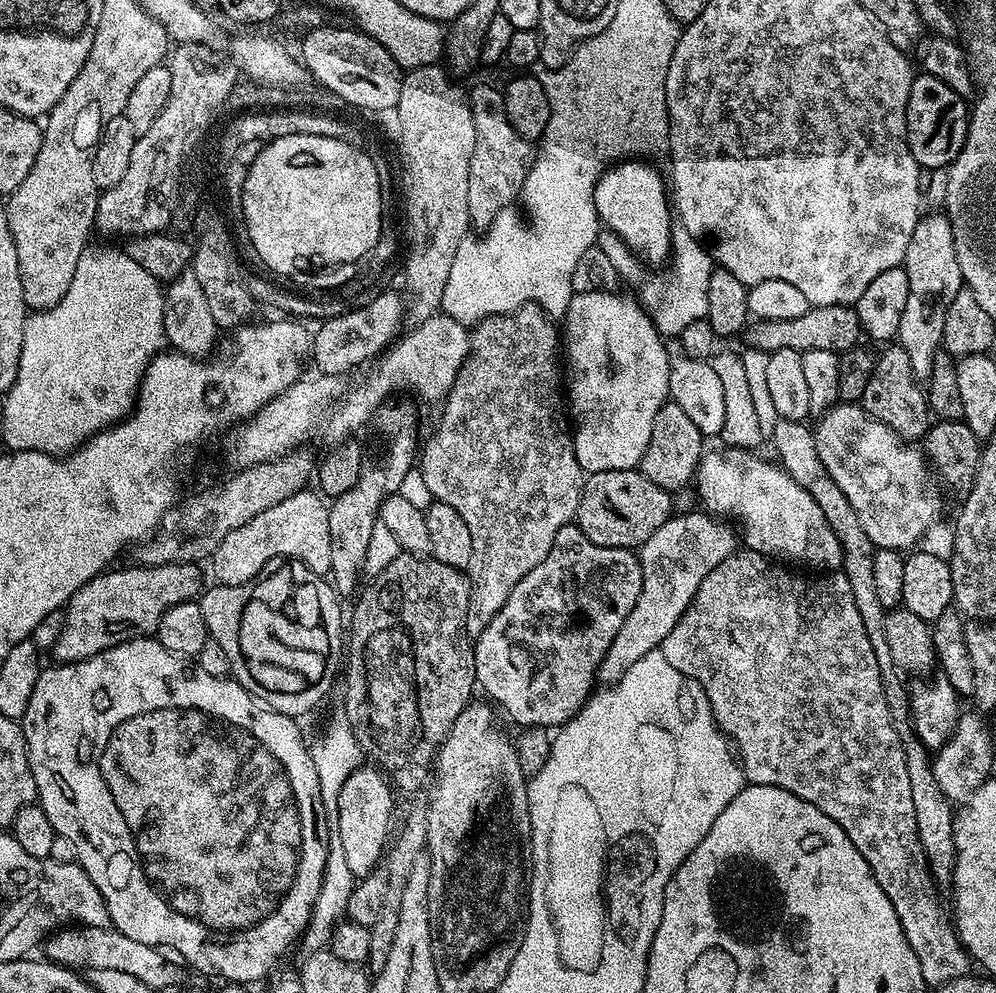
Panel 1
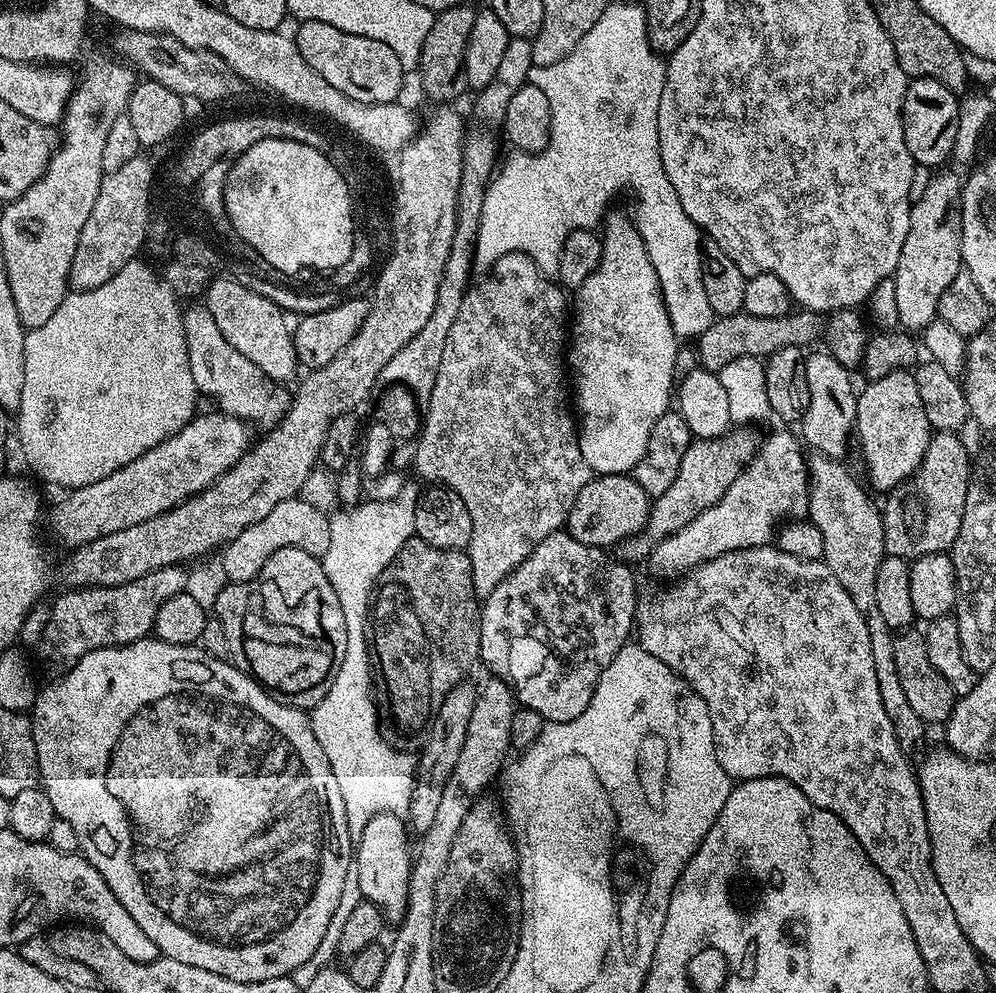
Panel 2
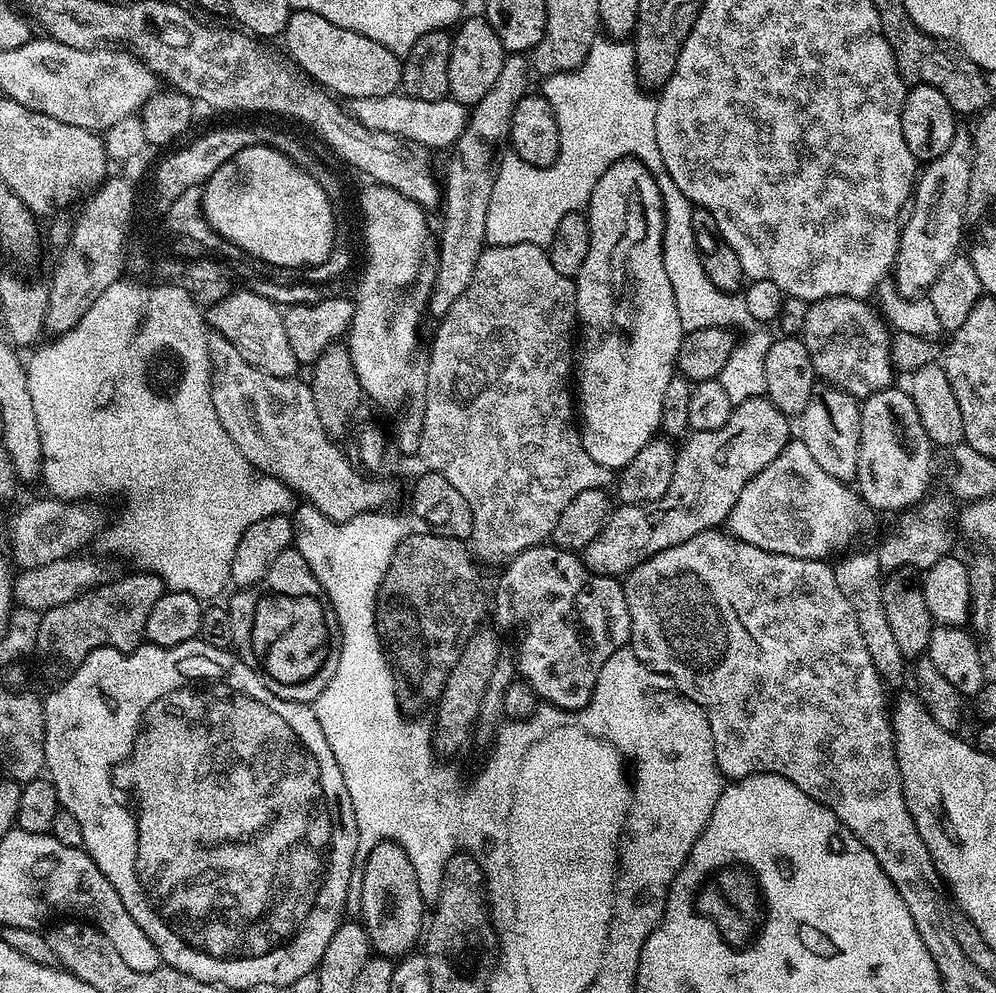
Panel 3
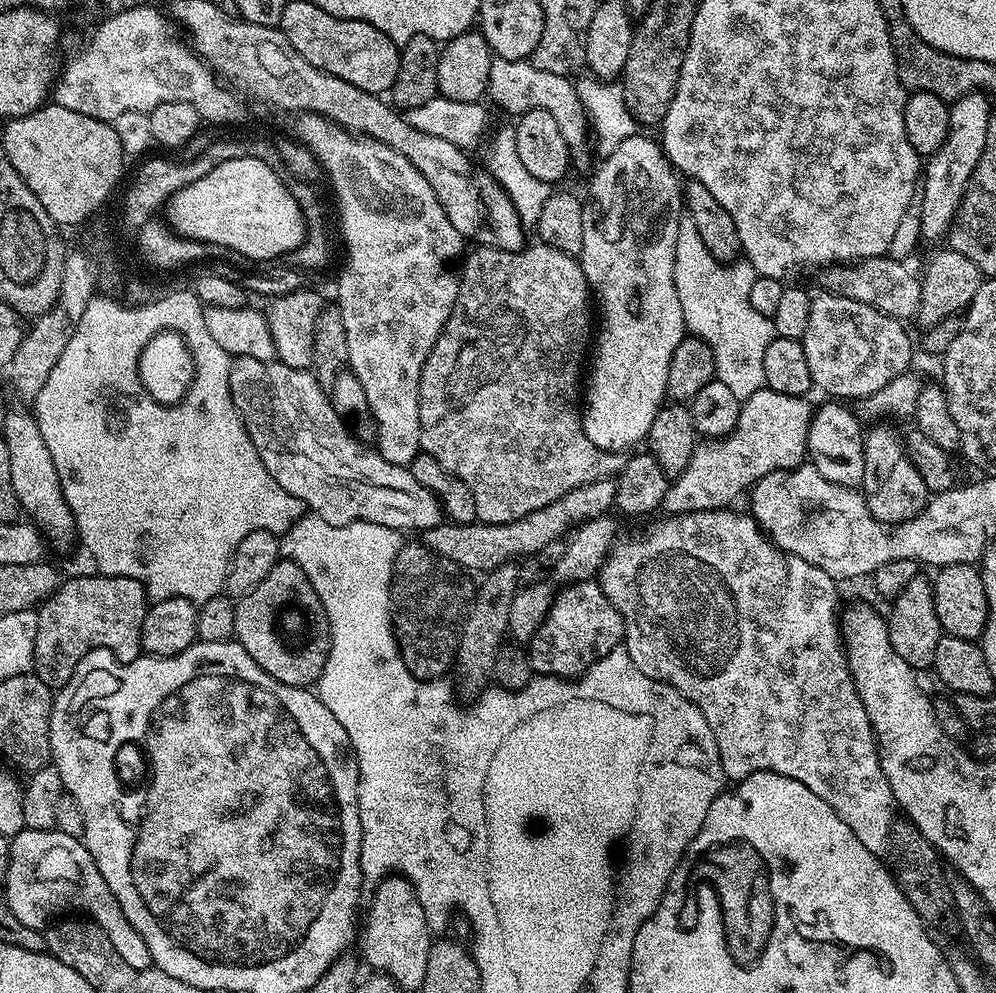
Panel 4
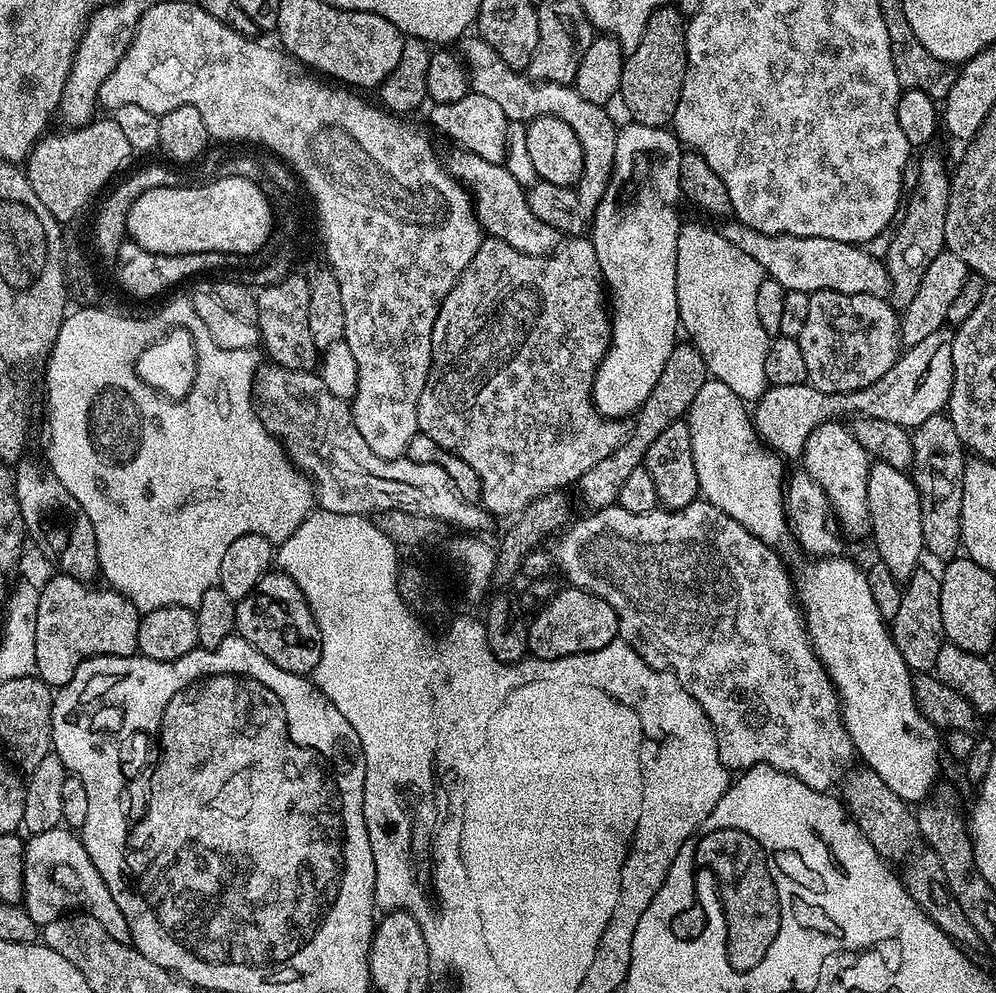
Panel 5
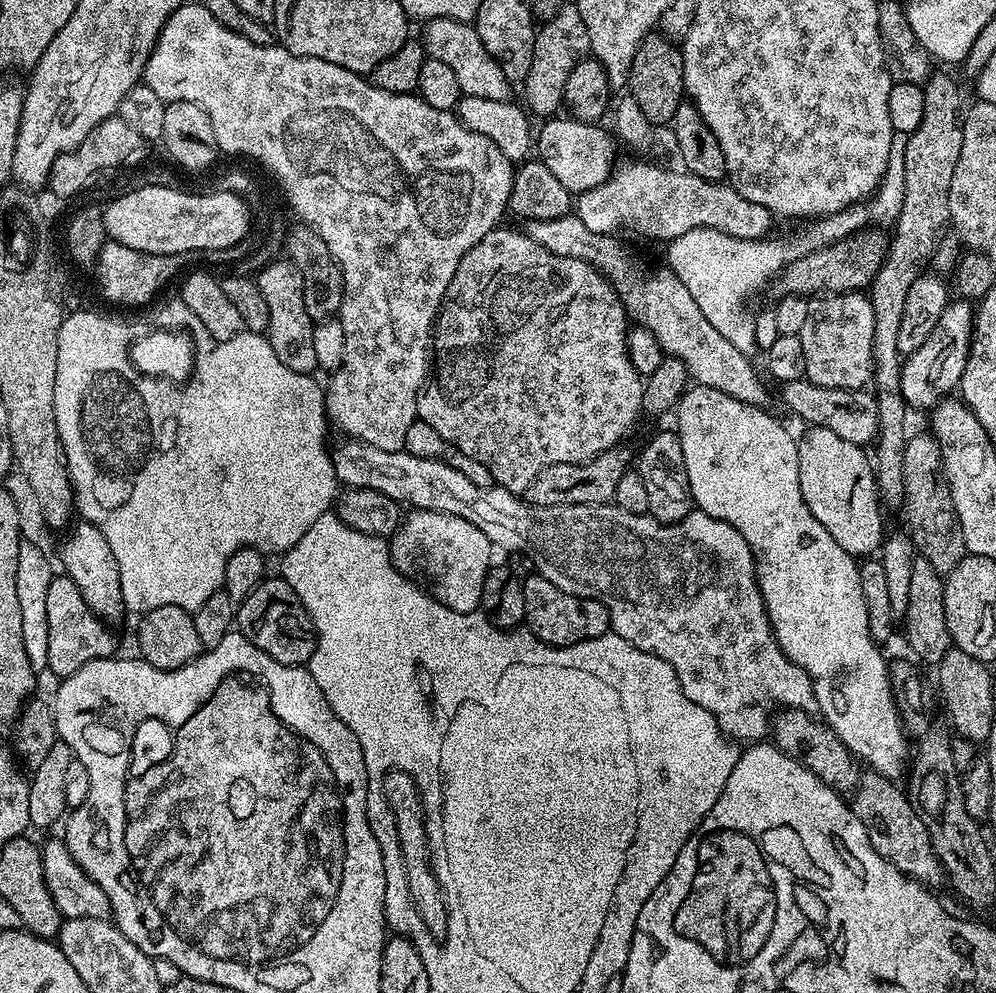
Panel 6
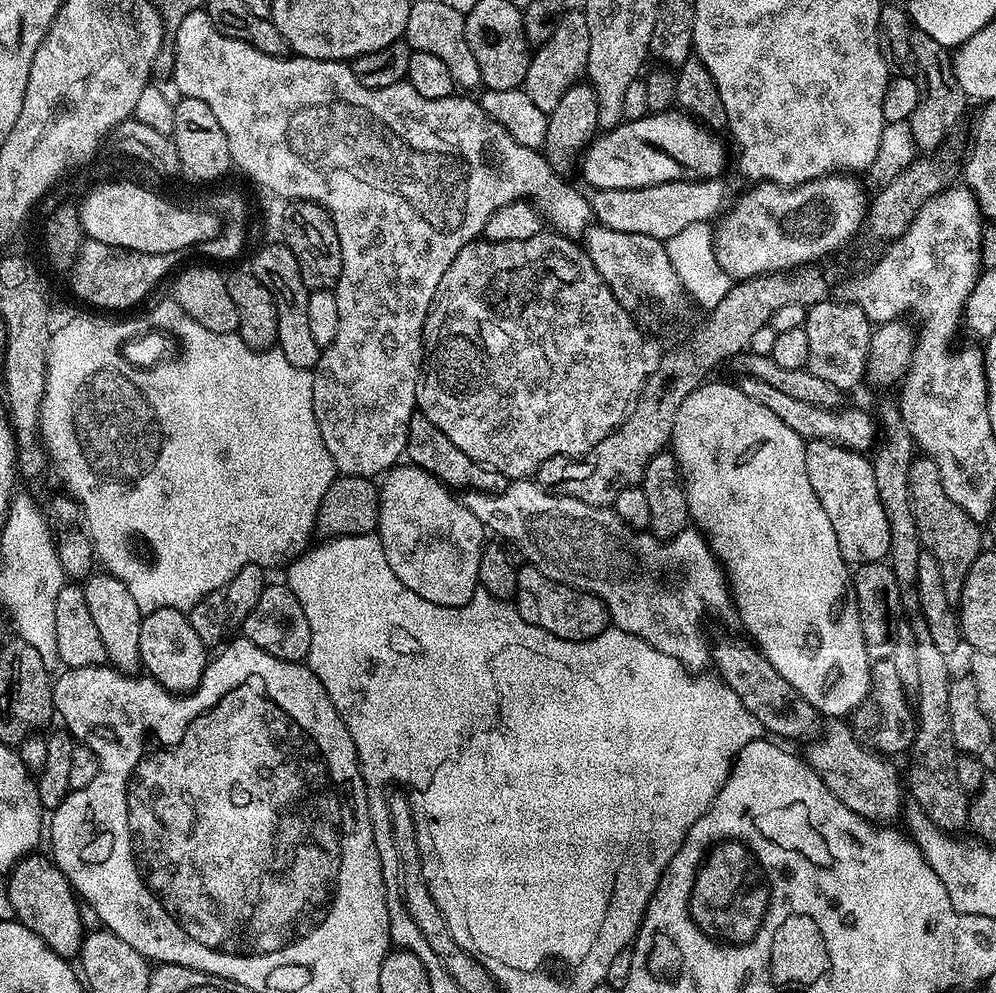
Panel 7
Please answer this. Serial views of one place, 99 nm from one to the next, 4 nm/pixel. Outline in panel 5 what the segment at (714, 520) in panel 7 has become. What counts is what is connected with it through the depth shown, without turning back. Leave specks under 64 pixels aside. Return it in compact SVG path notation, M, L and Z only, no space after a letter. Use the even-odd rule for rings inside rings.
M708 379L702 386L702 390L698 390L698 394L694 397L694 402L688 407L687 422L690 430L690 450L694 450L694 470L698 470L698 486L700 487L700 496L708 500L714 506L718 506L718 510L722 510L730 518L734 518L734 522L738 522L742 526L746 526L746 530L750 530L750 534L754 534L754 538L758 538L762 542L773 546L780 546L784 539L789 539L790 529L788 527L788 517L784 515L784 489L786 487L786 471L784 472L785 461L777 456L756 432L756 426L752 422L749 409L745 401L738 398L738 394L734 394L734 390L730 390L730 386L726 386L726 382L718 382L717 380ZM843 555L816 558L804 568L800 580L795 581L794 591L804 613L804 626L808 629L808 641L822 662L826 674L832 679L840 696L840 713L846 730L852 739L857 757L863 767L878 774L886 786L909 805L916 806L932 796L937 787L936 775L940 772L942 736L920 713L912 690L913 673L906 666L898 646L894 646L889 625L878 614L874 594L870 594L868 573Z

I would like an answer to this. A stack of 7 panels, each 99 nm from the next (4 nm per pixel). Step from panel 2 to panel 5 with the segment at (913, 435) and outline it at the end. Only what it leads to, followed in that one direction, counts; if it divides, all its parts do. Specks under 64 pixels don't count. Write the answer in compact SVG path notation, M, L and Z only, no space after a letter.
M873 463L868 469L866 502L870 537L876 543L876 552L880 555L877 556L879 563L884 564L896 580L909 580L916 573L916 569L921 567L920 556L925 555L920 495L911 475L903 468Z

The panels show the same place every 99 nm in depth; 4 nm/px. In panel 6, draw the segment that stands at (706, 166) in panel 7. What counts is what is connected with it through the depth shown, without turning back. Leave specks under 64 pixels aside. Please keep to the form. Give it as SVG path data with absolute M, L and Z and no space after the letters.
M571 118L560 119L545 119L541 123L544 125L535 133L534 152L540 163L544 164L546 170L550 170L550 174L554 174L554 178L558 178L558 182L562 182L562 186L566 186L566 190L573 194L585 192L606 182L617 163L617 141L613 133L607 127L600 128L604 126L587 124Z

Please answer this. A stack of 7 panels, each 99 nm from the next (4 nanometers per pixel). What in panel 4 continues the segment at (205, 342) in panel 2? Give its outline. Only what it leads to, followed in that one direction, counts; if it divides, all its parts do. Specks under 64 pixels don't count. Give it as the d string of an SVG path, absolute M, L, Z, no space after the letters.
M237 356L232 362L228 385L230 386L230 394L232 395L232 406L238 410L240 421L244 423L246 430L250 434L250 442L254 442L254 450L258 450L258 458L262 458L262 466L266 466L266 470L270 470L270 478L274 478L274 482L278 482L278 486L282 486L282 490L294 494L294 498L298 498L309 513L322 517L326 522L330 522L334 526L346 526L347 524L353 524L361 520L362 522L370 522L371 524L397 530L405 530L404 528L423 530L441 524L442 509L434 493L426 486L422 486L422 482L418 482L418 478L414 478L414 474L410 474L408 467L403 468L397 464L386 462L380 457L379 451L373 450L371 447L368 449L366 445L359 444L359 442L364 442L357 439L353 429L349 427L344 417L336 413L332 405L331 395L321 386L320 381L316 379L311 371L303 368L295 368L294 366L286 366L277 359L259 360L258 358Z

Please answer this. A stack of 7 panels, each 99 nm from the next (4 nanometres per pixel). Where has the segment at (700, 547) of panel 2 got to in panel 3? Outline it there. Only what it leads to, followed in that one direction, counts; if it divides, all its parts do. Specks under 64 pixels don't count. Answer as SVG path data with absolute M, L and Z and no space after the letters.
M792 438L766 470L746 482L738 502L734 502L734 510L730 510L726 528L742 542L758 546L758 550L827 561L853 547L852 539L864 524L864 512L866 505L859 495L845 481L830 478L814 462L804 443Z

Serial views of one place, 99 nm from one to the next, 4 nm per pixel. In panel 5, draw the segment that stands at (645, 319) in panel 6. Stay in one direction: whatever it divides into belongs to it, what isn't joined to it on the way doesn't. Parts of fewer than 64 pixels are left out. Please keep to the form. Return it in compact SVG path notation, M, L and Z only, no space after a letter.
M453 147L451 151L452 153L449 154L448 160L446 156L447 170L451 176L468 189L476 210L476 220L480 223L481 229L491 239L506 242L506 246L514 246L514 250L531 256L551 256L553 252L561 247L562 233L554 230L552 226L546 226L546 222L542 222L529 210L525 185L517 182L514 174L510 174L507 166L486 162L486 158L478 158L478 154L465 152L463 148Z

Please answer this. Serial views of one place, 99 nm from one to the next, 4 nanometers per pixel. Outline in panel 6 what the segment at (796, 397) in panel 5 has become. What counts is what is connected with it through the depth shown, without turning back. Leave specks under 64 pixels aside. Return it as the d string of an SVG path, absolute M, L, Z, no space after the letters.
M953 299L942 310L942 318L938 318L934 330L930 330L930 338L926 338L926 342L922 342L918 350L907 353L903 361L900 370L900 393L909 409L931 410L959 389L968 356L972 353L973 331L973 301Z

